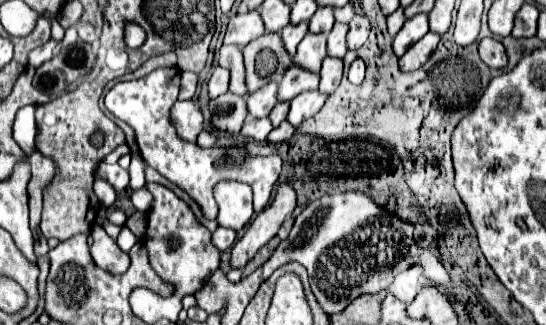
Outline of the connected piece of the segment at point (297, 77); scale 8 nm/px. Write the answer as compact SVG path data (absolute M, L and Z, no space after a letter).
M290 66L280 80L278 102L290 102L294 96L306 90L318 90L318 74L306 72L298 66Z

